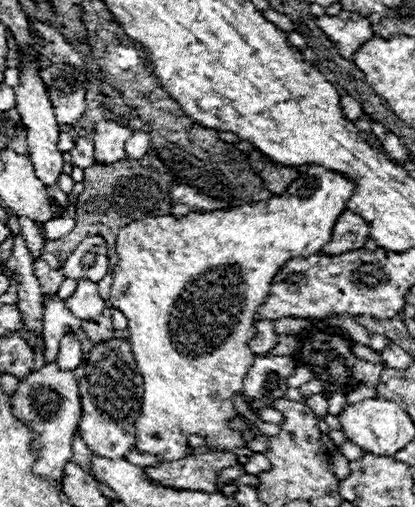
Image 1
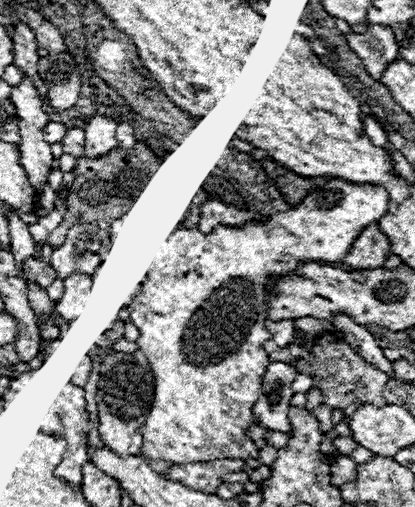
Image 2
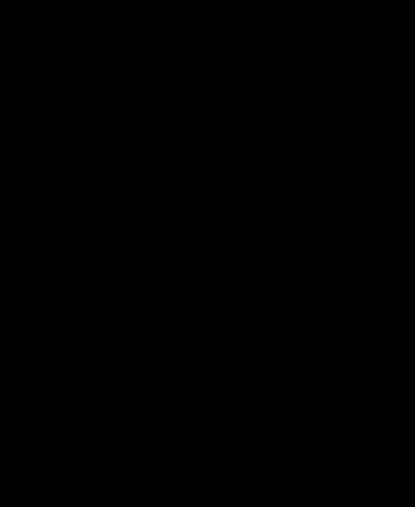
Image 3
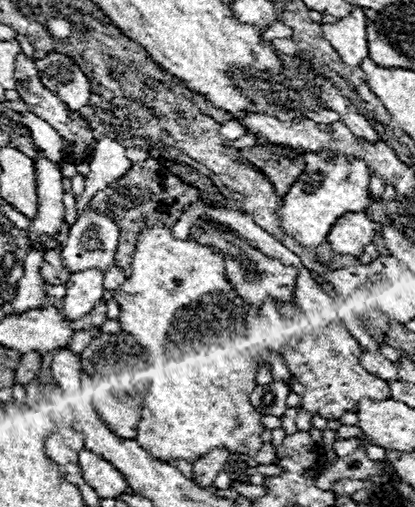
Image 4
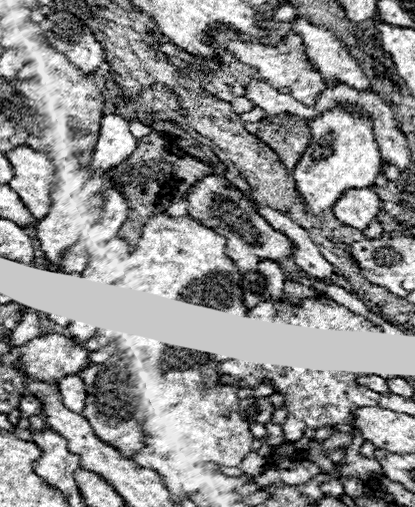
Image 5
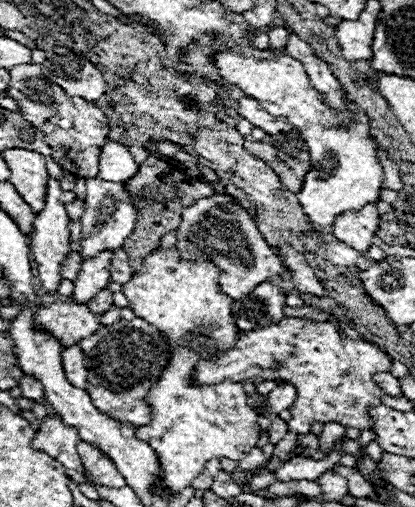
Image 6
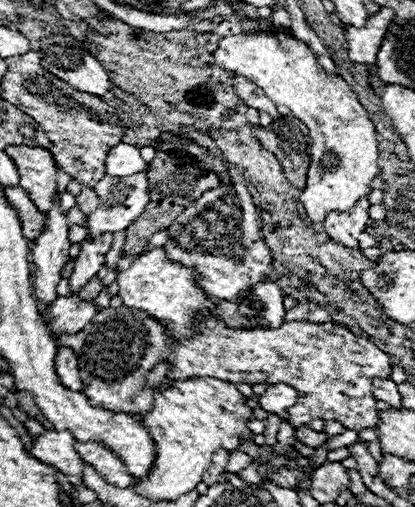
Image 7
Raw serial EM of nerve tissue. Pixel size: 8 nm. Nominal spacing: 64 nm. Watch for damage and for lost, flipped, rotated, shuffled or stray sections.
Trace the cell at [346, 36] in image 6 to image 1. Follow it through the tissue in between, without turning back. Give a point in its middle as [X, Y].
[349, 30]

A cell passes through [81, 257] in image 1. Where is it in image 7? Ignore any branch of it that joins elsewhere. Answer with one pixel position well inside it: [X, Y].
[124, 200]

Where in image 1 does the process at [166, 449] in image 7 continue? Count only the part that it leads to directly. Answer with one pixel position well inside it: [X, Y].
[187, 290]

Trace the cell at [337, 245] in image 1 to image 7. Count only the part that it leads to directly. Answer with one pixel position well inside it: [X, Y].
[346, 228]

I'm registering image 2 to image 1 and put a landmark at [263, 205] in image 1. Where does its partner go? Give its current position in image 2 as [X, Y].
[274, 214]

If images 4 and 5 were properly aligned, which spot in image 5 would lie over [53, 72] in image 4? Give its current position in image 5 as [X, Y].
[61, 32]

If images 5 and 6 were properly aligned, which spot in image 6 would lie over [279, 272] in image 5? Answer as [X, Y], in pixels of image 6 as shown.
[278, 299]

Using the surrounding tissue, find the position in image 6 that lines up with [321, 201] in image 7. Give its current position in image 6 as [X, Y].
[324, 203]

